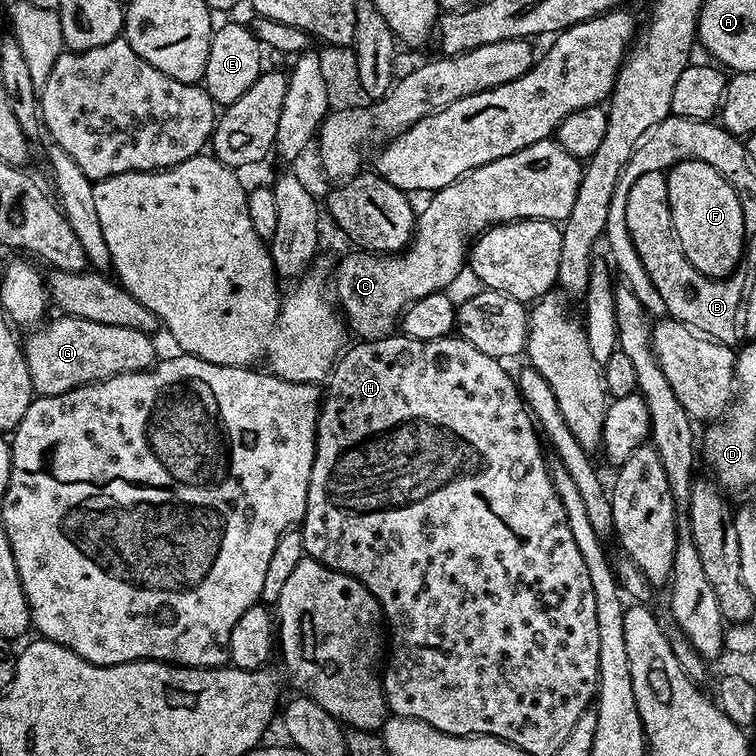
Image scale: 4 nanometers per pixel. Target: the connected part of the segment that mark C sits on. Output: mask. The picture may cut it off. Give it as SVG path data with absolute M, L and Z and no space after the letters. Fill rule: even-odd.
M549 138L504 158L498 158L498 162L486 162L486 166L478 166L472 172L467 172L460 180L455 180L450 186L431 193L429 200L432 201L424 209L422 207L419 209L416 231L412 233L412 243L403 252L377 254L352 250L349 256L341 258L340 269L336 272L334 296L346 317L347 327L351 331L353 328L360 335L357 337L361 341L381 340L393 335L397 331L398 321L403 317L405 309L411 307L416 300L426 298L427 295L444 292L448 288L447 284L455 282L456 275L463 268L465 271L466 261L470 256L470 241L495 225L526 220L563 223L573 210L574 202L577 201L583 169L579 159L569 154L555 139Z

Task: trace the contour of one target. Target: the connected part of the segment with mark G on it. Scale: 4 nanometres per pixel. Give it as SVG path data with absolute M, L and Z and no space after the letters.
M57 315L57 320L49 319L33 327L28 337L22 340L26 366L29 367L32 391L36 396L62 394L71 388L83 384L93 384L96 380L105 380L127 372L146 372L158 359L153 337L142 330L130 330L126 326L106 326L102 322L90 322L77 316Z

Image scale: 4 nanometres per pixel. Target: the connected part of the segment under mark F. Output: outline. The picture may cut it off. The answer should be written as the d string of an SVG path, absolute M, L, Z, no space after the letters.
M683 160L678 162L667 173L668 201L670 210L668 215L674 222L674 230L686 258L702 274L712 277L714 280L723 280L730 276L732 271L739 266L745 251L745 233L743 224L742 202L736 188L714 166L710 166L701 160Z

